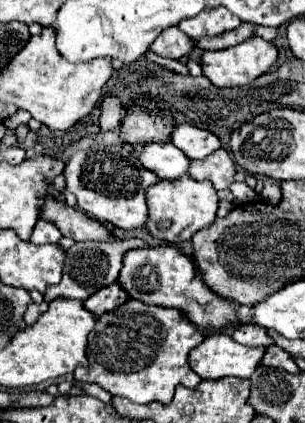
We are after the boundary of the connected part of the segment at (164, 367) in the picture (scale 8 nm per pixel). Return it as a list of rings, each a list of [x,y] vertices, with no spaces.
[[[129,299],[121,307],[97,317],[97,325],[89,333],[89,365],[75,369],[75,379],[85,383],[97,383],[111,395],[127,397],[133,403],[169,403],[177,385],[187,385],[187,389],[195,389],[201,383],[201,377],[197,377],[197,373],[189,369],[187,359],[191,349],[195,349],[203,339],[205,333],[197,325],[193,325],[179,309],[165,309],[157,305],[147,305],[137,299]]]

